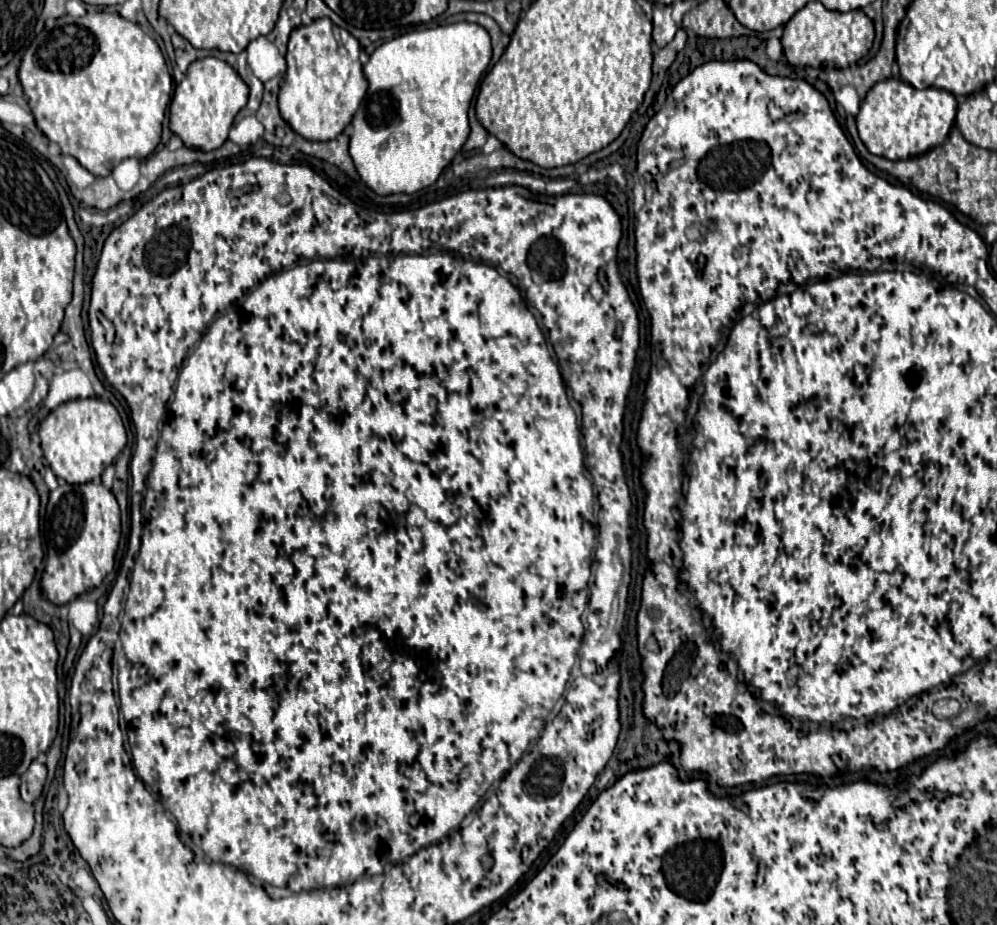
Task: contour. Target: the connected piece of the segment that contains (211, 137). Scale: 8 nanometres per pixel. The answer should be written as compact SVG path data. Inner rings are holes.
M208 56L190 64L184 80L174 88L172 104L170 104L170 130L182 138L184 146L196 150L214 150L220 148L228 130L234 122L234 116L248 102L248 86L238 76L234 68L226 62Z

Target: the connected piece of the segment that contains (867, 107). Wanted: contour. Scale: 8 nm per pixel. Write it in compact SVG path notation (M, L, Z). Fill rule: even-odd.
M888 78L868 90L856 116L856 124L862 142L872 154L888 160L908 160L940 146L946 140L952 124L955 124L957 108L956 97L948 90L918 90L908 82Z

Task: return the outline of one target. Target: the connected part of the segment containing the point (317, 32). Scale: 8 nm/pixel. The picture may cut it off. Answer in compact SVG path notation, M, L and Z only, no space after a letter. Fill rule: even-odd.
M318 18L310 26L298 26L288 40L288 70L280 84L280 114L296 134L306 140L326 142L336 138L358 110L368 82L358 60L360 44L330 18Z

